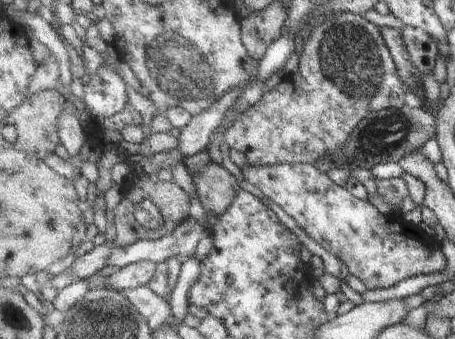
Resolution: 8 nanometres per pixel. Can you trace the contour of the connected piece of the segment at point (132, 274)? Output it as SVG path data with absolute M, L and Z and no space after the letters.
M141 261L123 267L109 277L109 283L104 289L121 293L129 289L148 285L156 274L156 263Z

